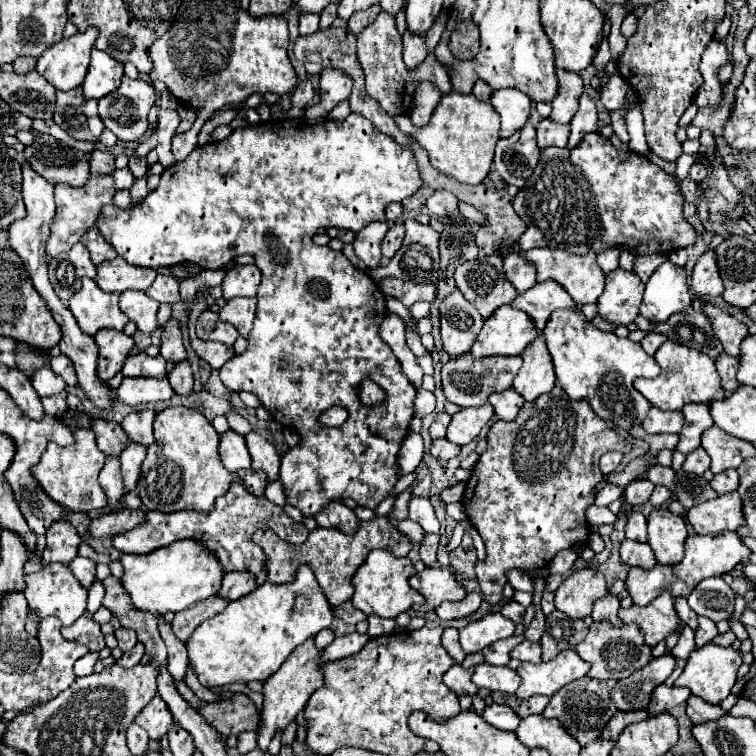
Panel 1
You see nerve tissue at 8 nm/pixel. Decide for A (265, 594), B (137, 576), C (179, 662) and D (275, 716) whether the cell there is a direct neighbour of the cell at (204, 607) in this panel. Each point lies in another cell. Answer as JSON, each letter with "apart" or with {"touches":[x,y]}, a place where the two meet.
{"A":{"touches":[206,620]},"B":{"touches":[196,602]},"C":{"touches":[175,634]},"D":"apart"}

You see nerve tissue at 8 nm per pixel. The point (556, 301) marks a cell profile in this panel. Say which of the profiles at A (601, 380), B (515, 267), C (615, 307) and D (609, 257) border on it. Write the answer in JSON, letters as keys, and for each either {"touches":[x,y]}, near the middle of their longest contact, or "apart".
{"A":{"touches":[554,311]},"B":{"touches":[528,288]},"C":"apart","D":"apart"}

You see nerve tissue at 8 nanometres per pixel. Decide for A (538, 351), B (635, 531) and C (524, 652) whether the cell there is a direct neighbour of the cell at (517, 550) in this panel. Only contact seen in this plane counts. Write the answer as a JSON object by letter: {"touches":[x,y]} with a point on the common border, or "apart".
{"A":{"touches":[546,392]},"B":"apart","C":"apart"}

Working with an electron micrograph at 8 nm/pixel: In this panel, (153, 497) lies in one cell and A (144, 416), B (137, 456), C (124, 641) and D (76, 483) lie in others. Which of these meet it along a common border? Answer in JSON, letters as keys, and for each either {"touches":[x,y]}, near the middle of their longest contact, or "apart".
{"A":{"touches":[152,431]},"B":{"touches":[140,468]},"C":"apart","D":"apart"}

